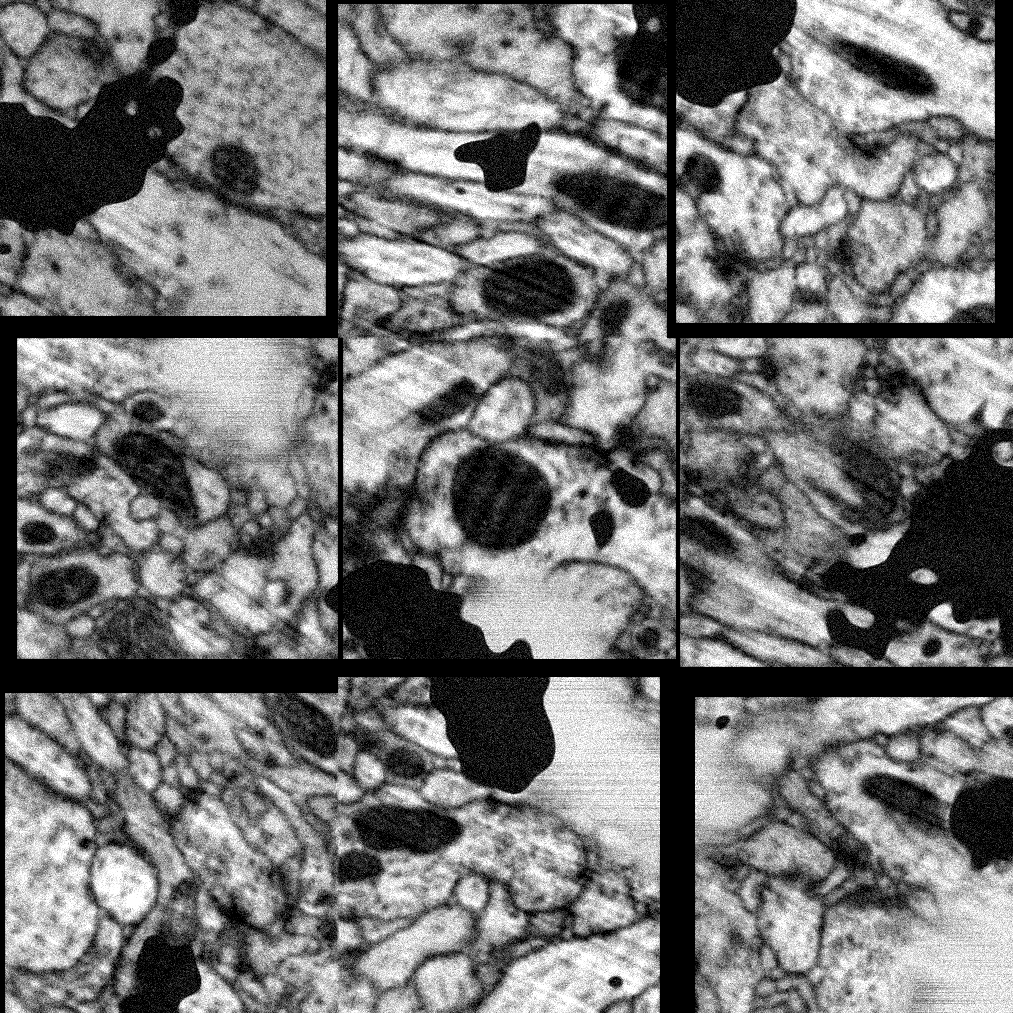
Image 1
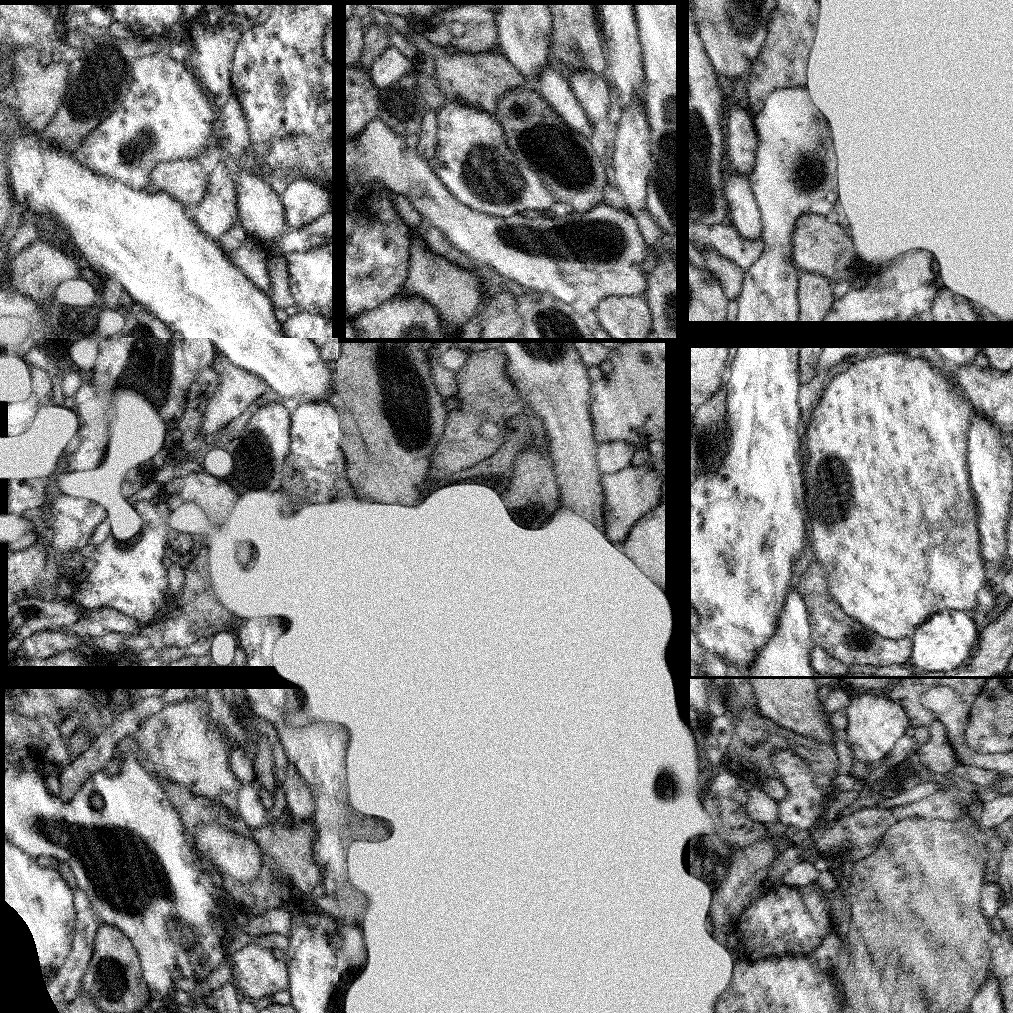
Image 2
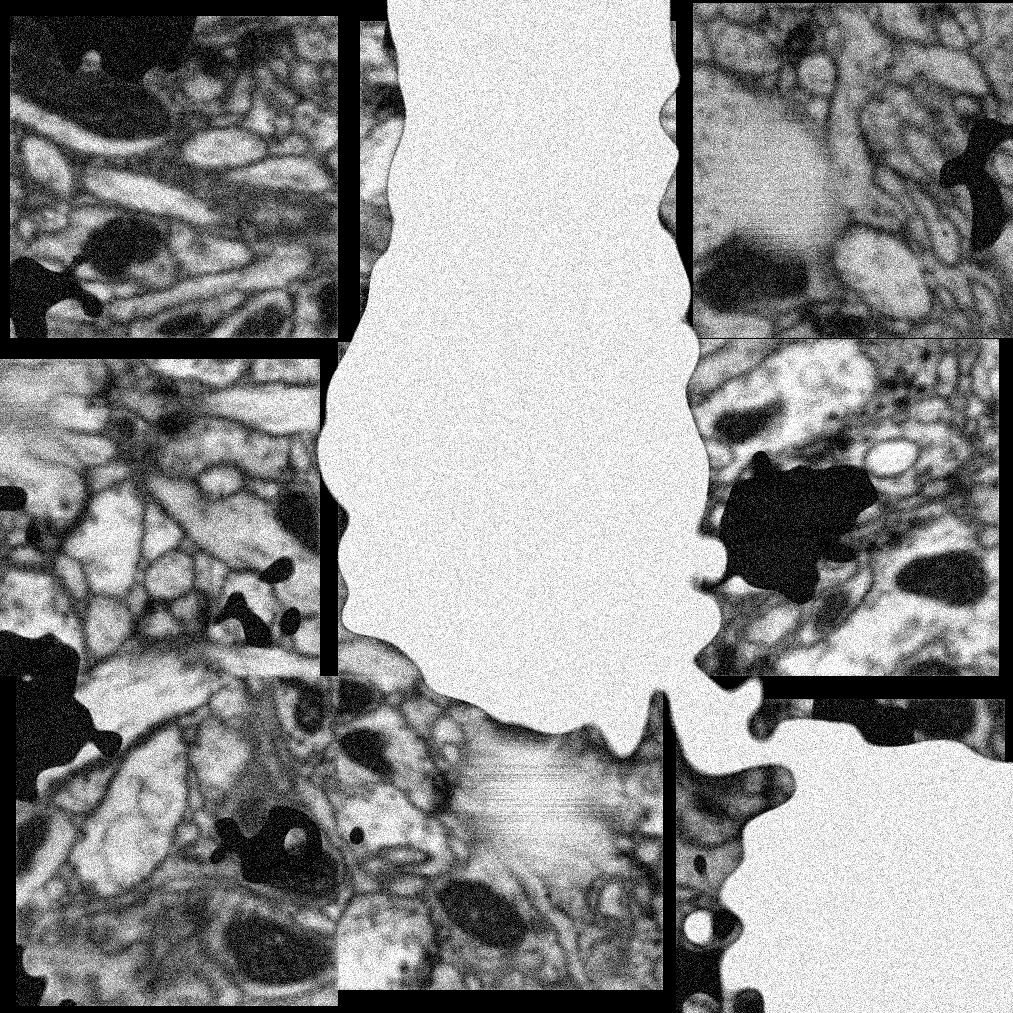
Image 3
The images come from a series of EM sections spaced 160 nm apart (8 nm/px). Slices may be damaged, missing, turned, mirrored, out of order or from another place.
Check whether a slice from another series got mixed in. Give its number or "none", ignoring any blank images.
none

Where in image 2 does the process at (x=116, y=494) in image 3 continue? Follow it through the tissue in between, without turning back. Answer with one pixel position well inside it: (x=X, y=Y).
(x=606, y=245)

